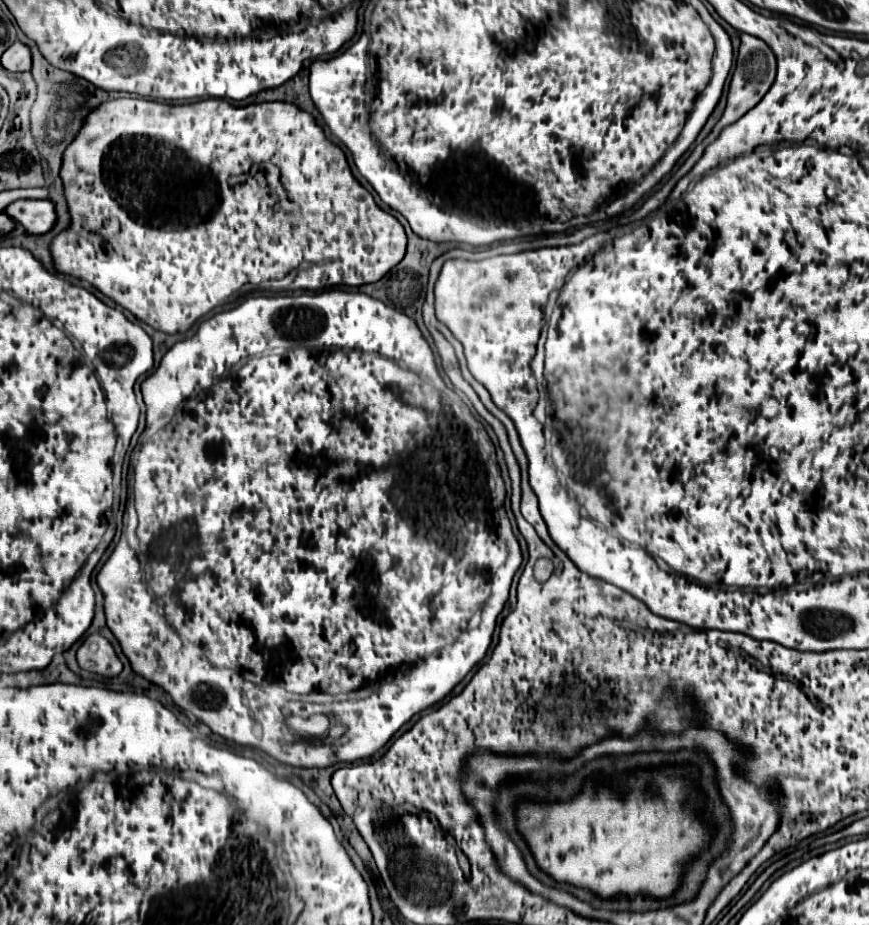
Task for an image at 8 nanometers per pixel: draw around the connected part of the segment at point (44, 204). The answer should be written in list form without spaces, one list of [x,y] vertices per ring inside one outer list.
[[[45,199],[45,201],[17,201],[17,203],[11,203],[11,207],[7,207],[5,213],[9,217],[17,219],[17,223],[21,227],[25,227],[27,233],[33,233],[33,235],[47,233],[57,223],[55,205],[49,199]]]

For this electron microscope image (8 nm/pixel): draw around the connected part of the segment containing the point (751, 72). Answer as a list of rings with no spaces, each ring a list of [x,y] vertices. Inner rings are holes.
[[[741,35],[741,47],[739,47],[739,55],[737,55],[737,65],[735,65],[735,73],[731,77],[731,85],[729,85],[729,97],[727,97],[727,109],[723,113],[723,117],[719,119],[719,123],[713,127],[713,131],[707,135],[707,139],[703,141],[703,145],[711,143],[717,133],[731,125],[733,121],[741,119],[749,109],[753,109],[761,99],[763,95],[769,91],[769,87],[773,85],[775,81],[775,59],[773,59],[773,51],[765,45],[765,41],[753,37],[753,35]]]

